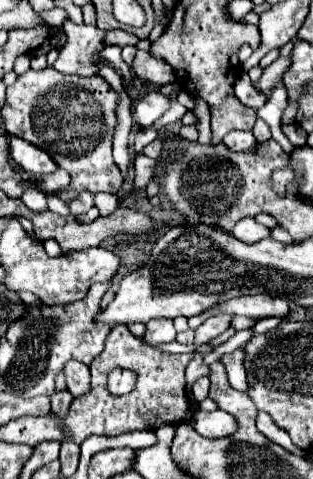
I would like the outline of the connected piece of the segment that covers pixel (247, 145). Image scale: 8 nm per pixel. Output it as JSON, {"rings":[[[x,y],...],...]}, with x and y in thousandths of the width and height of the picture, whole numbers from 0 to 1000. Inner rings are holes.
{"rings":[[[744,271],[732,276],[719,288],[712,288],[712,301],[751,317],[789,317],[789,313],[808,313],[821,305],[821,292],[808,284],[808,276],[764,276],[764,271]]]}

